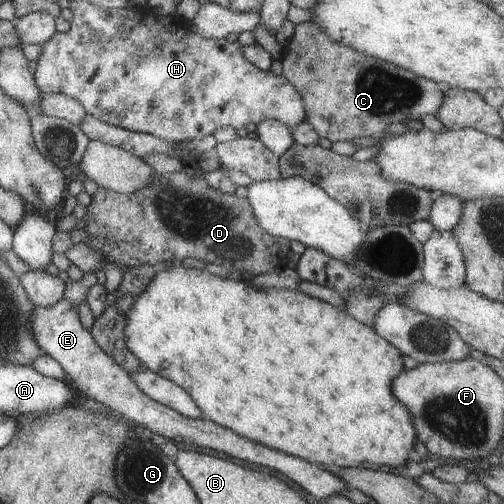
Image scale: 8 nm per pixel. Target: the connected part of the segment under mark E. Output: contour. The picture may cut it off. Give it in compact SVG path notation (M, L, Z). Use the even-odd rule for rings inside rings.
M67 299L61 300L59 304L55 304L53 308L43 308L37 306L31 318L33 324L33 334L35 340L39 342L39 346L47 352L53 359L58 361L62 368L70 375L71 382L75 388L83 396L101 402L112 412L122 419L147 428L153 434L160 434L173 440L173 442L181 442L181 444L193 444L197 448L207 448L207 450L215 450L221 452L229 458L237 458L243 462L253 462L253 464L261 464L263 468L269 467L269 470L275 470L283 476L287 476L291 482L295 482L297 486L301 486L307 494L311 494L315 500L323 500L327 496L333 494L345 494L345 490L349 487L345 482L341 482L334 473L319 468L319 465L305 462L301 458L295 456L287 456L278 450L271 450L267 446L255 444L251 440L239 436L232 430L223 428L210 419L192 419L181 416L172 408L155 402L148 397L142 389L138 388L135 381L130 377L130 373L124 371L107 353L99 348L98 343L91 336L90 331L83 326L77 308Z

